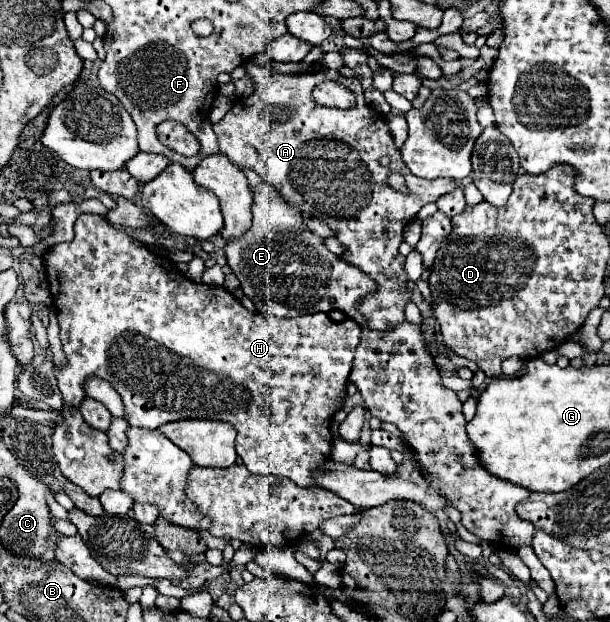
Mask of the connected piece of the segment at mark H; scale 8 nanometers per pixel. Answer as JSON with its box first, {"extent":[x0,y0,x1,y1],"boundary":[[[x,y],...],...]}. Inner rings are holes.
{"extent":[45,214,361,486],"boundary":[[[81,214],[75,222],[75,238],[69,244],[53,246],[45,254],[45,272],[47,272],[49,290],[53,294],[53,302],[57,308],[57,316],[59,316],[59,326],[61,326],[59,338],[61,338],[63,352],[67,358],[67,364],[55,366],[53,372],[57,378],[59,392],[63,396],[63,404],[67,408],[77,408],[85,400],[85,380],[97,376],[97,378],[107,380],[109,384],[115,384],[115,390],[121,394],[123,404],[125,404],[125,418],[131,426],[155,430],[161,424],[175,422],[175,420],[193,420],[193,418],[221,420],[221,422],[231,424],[237,430],[235,450],[243,458],[243,464],[247,466],[249,472],[261,474],[261,476],[263,474],[285,476],[293,480],[297,486],[315,484],[315,472],[331,458],[333,416],[337,410],[343,408],[347,400],[347,380],[351,372],[353,350],[357,348],[357,342],[361,338],[361,328],[355,322],[349,322],[349,320],[333,322],[327,314],[307,314],[307,316],[297,316],[297,318],[277,318],[277,316],[259,314],[259,312],[253,314],[229,290],[189,280],[169,258],[157,252],[151,252],[139,244],[133,244],[127,232],[113,228],[103,216],[93,216],[93,214]],[[205,374],[211,376],[211,382],[209,380],[203,382]]]}

